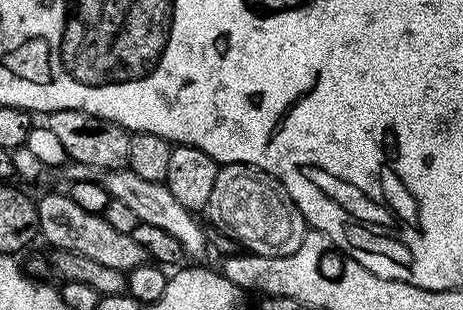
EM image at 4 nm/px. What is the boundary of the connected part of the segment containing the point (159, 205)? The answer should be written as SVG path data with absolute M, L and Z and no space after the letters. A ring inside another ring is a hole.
M69 163L63 166L62 173L68 176L69 182L74 181L99 181L102 182L104 190L108 192L109 198L118 203L126 203L130 211L134 211L137 222L150 223L150 227L158 227L161 231L166 231L169 235L174 235L178 243L182 243L185 254L189 258L200 257L204 252L209 252L210 246L206 236L206 229L203 224L199 225L195 221L193 210L182 207L174 195L170 195L167 185L163 181L150 183L150 179L141 179L139 175L134 175L134 171L128 168L123 169L99 169L98 167L86 167Z

